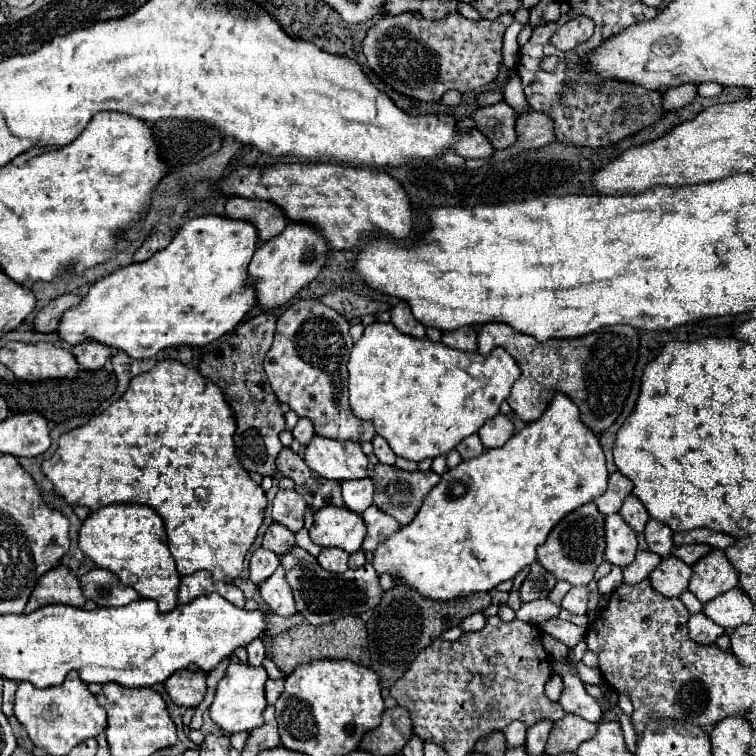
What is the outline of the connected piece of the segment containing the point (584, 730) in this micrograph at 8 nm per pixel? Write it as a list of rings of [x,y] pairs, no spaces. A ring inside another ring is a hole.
[[[567,713],[553,725],[545,753],[549,755],[559,755],[563,751],[573,753],[583,741],[591,739],[595,731],[597,731],[597,723],[589,723],[583,717]]]

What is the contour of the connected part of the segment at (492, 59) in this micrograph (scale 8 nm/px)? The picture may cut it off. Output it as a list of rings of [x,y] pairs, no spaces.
[[[409,13],[387,15],[367,31],[363,53],[369,67],[377,77],[387,81],[389,87],[421,101],[437,101],[449,89],[465,93],[483,87],[497,77],[503,33],[509,25],[509,13],[503,13],[493,21],[471,21],[461,13],[447,15],[441,21],[417,21]]]

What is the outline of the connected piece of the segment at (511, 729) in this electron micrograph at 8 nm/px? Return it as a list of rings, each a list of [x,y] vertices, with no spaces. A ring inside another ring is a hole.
[[[513,721],[513,723],[509,723],[503,731],[505,731],[505,737],[507,737],[507,747],[519,747],[519,745],[525,745],[527,725],[525,725],[523,721]]]

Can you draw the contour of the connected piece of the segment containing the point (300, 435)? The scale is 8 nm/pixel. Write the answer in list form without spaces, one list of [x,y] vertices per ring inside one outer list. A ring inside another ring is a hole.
[[[299,419],[295,429],[293,429],[293,437],[301,443],[301,445],[307,445],[313,437],[313,423],[309,419]]]

